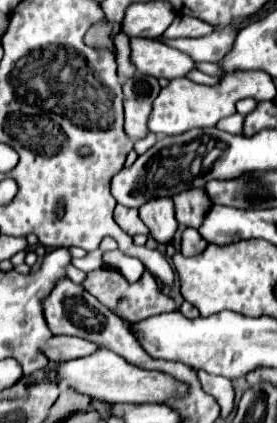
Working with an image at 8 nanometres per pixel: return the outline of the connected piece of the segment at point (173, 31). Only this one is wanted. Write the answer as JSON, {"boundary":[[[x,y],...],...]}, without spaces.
{"boundary":[[[176,16],[176,20],[164,32],[164,36],[166,38],[178,38],[178,36],[184,36],[184,38],[200,38],[204,34],[210,34],[212,30],[214,30],[214,26],[208,26],[202,20],[196,20],[196,18],[190,18],[190,16]]]}

